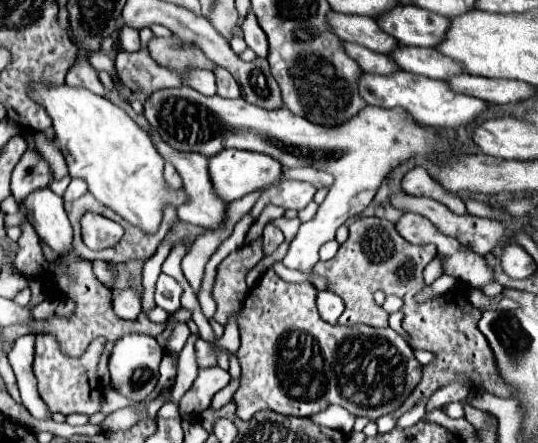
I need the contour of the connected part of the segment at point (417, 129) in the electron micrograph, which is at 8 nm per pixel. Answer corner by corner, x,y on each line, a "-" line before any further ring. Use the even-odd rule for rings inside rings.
190,87
186,89
160,89
154,91
144,103
144,117
152,129
178,151
196,151
204,155
216,155
222,149
248,149
274,157
284,167
318,167
334,177
324,203
312,221
302,223
298,235
290,243
284,257
288,269
316,275
312,269
318,263
318,249
326,241
334,239
334,233
350,217
360,215
388,173
408,159
426,157
438,161
440,155
456,155
460,149
458,141
444,139
428,127
416,123
402,109
378,109
366,105
358,115
344,121
342,125
326,127
310,123
308,119
290,113
286,107
262,109
246,103
242,97
224,99
218,95
206,97
-
320,151
316,159
314,153

